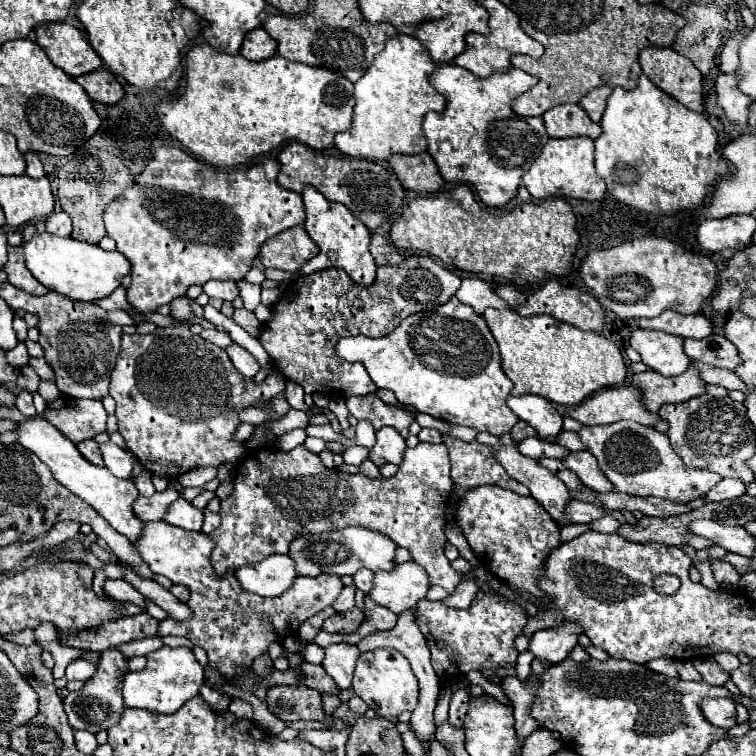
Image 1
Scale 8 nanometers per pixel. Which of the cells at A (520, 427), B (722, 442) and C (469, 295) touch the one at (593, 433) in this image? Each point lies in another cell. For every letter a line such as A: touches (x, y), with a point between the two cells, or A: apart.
A: apart
B: touches (684, 463)
C: apart

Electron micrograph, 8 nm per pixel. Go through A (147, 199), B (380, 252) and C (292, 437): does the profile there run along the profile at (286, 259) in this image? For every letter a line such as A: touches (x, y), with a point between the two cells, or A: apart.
A: touches (276, 234)
B: apart
C: apart

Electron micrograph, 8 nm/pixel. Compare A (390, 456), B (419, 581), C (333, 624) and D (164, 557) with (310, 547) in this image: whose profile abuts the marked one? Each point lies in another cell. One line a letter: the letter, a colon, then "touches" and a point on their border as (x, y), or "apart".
A: apart
B: touches (385, 571)
C: apart
D: touches (320, 574)

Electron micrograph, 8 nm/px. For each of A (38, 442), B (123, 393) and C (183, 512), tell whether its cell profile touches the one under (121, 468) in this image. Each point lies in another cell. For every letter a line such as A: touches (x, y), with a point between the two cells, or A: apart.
A: touches (117, 476)
B: touches (133, 454)
C: apart

